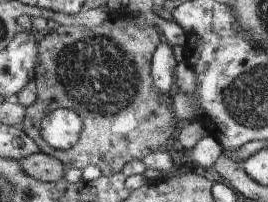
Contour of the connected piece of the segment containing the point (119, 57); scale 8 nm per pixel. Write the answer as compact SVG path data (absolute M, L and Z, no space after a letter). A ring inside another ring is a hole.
M110 17L100 27L93 28L81 26L63 26L57 24L55 29L47 33L45 38L39 42L38 67L36 68L36 77L33 81L36 86L36 101L30 107L26 108L24 121L20 127L29 138L32 138L35 141L35 144L38 146L40 152L49 155L50 157L55 157L66 170L70 168L83 169L88 166L93 166L95 161L99 161L99 164L97 165L103 165L103 167L100 168L102 173L105 173L105 175L111 175L111 173L117 173L117 171L121 171L121 169L123 169L123 167L115 167L115 163L119 163L119 161L127 163L127 161L142 160L151 153L168 150L168 148L165 148L165 145L168 145L167 141L169 141L169 137L171 137L173 133L176 133L176 135L179 133L175 132L175 129L177 129L177 123L175 123L176 118L173 117L173 113L169 111L169 105L168 107L165 107L165 105L161 105L161 103L159 103L159 94L161 93L154 87L151 74L152 56L157 50L157 47L160 45L159 41L161 41L161 35L157 33L155 26L144 28L143 31L139 31L137 26L133 23L127 23L127 29L125 29L125 27L119 27L119 23L127 23L127 21L123 21L123 19L113 21L113 18ZM59 108L66 108L75 111L82 122L82 131L80 132L80 137L77 144L65 151L57 151L54 148L51 148L42 139L40 131L42 120L46 118L51 111L58 110Z

